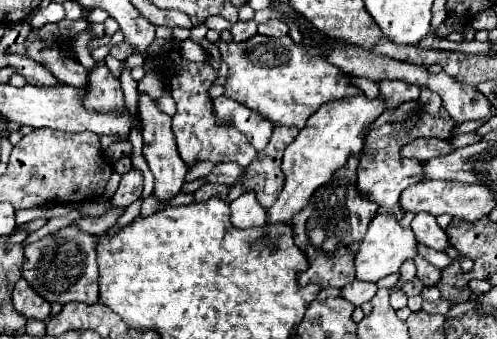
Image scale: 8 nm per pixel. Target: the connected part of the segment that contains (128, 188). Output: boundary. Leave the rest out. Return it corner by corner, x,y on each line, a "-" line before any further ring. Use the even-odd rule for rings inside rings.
131,168
127,174
123,174
117,192
111,198
113,208
127,208
133,204
143,192
143,174
135,168

